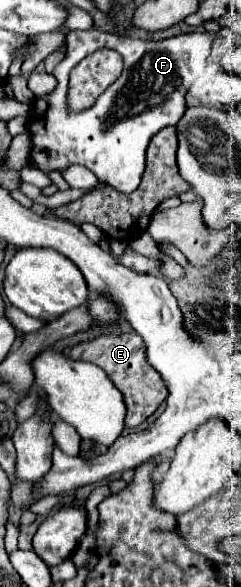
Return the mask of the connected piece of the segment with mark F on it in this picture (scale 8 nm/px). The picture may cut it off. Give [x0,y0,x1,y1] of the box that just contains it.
[28,28,212,194]

